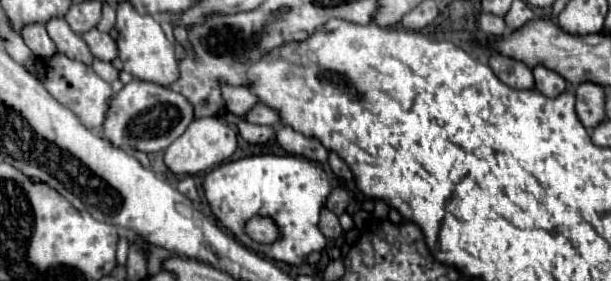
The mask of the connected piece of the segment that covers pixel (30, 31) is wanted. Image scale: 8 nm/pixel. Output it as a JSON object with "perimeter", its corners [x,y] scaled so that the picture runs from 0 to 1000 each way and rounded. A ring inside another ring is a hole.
{"perimeter":[[[54,82],[54,89],[41,89],[34,103],[34,132],[41,146],[41,160],[57,189],[57,203],[64,210],[80,210],[93,167],[90,153],[80,139],[74,96],[67,82]]]}

